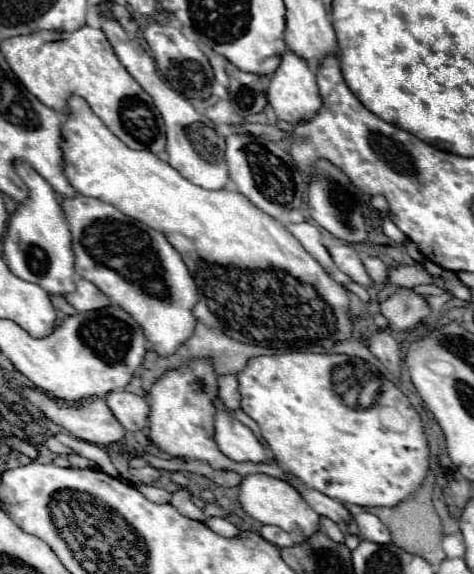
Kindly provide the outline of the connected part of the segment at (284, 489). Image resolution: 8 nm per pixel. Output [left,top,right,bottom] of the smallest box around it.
[239,473,319,537]

